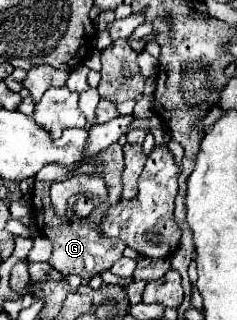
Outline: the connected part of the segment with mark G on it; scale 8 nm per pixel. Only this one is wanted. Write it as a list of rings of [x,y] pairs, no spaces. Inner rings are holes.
[[[36,180],[34,186],[32,186],[32,204],[37,212],[37,222],[40,232],[52,242],[54,246],[54,252],[50,256],[50,266],[54,266],[60,274],[64,276],[70,276],[70,274],[78,274],[86,280],[90,280],[92,276],[104,272],[104,270],[110,270],[114,266],[114,262],[122,256],[122,250],[126,248],[126,244],[118,238],[106,238],[98,226],[54,226],[52,220],[54,220],[54,208],[50,204],[50,198],[48,198],[48,188],[50,188],[50,182],[42,182],[42,180]]]

